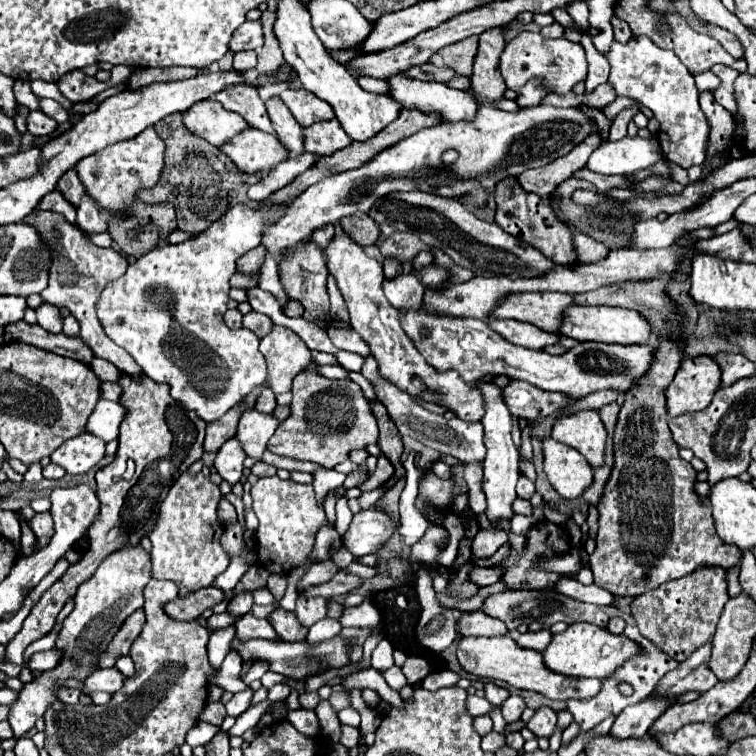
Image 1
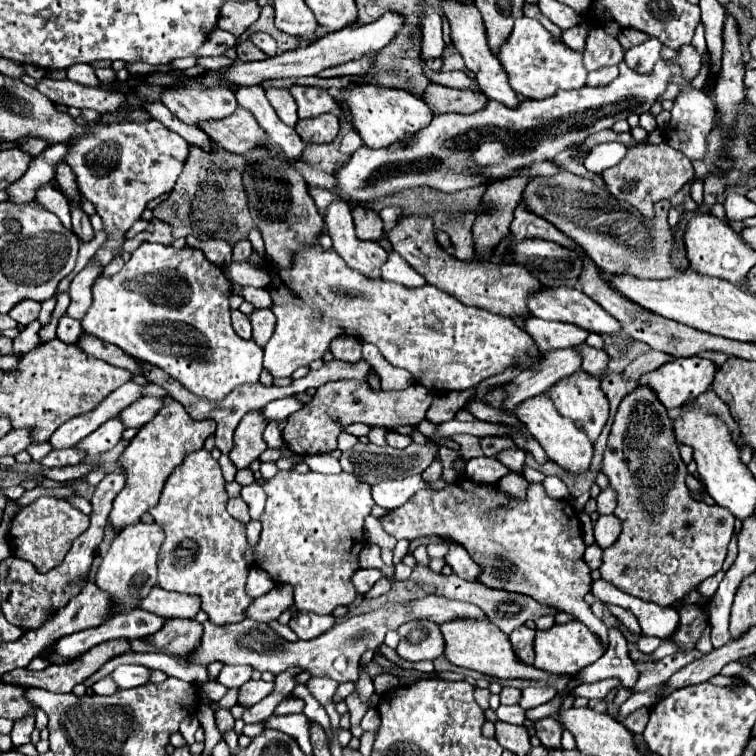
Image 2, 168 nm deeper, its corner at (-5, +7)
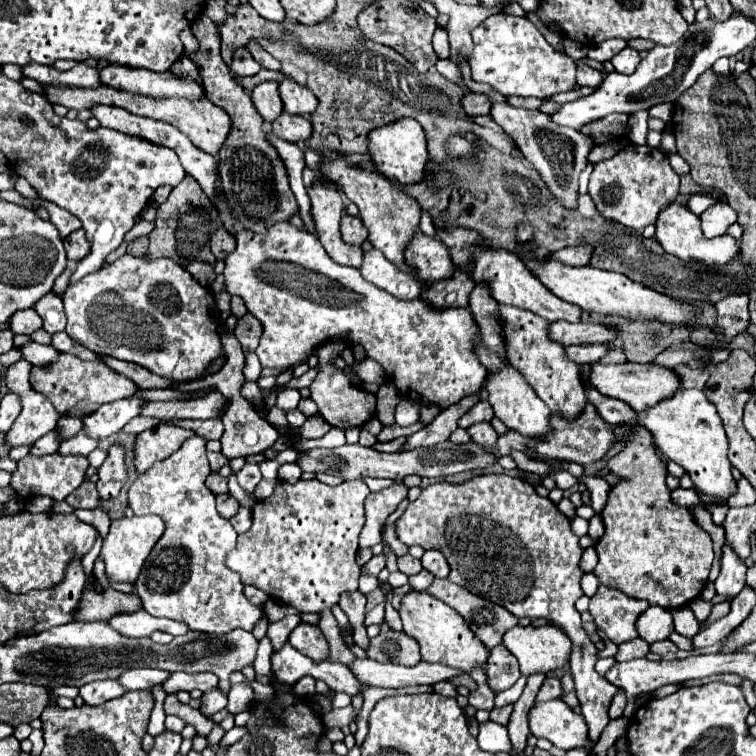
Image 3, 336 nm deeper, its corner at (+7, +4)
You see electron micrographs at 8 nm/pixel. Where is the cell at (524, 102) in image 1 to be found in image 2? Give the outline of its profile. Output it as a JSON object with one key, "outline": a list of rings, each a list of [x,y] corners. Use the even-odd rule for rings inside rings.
{"outline":[[[522,16],[514,22],[508,40],[500,46],[496,58],[500,60],[508,82],[514,92],[532,100],[544,100],[554,96],[558,90],[578,90],[586,84],[586,68],[582,54],[568,48],[562,40],[554,40],[552,34],[534,18]]]}

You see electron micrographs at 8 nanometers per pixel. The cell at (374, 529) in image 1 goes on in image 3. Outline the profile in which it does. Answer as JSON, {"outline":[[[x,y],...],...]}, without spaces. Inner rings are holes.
{"outline":[[[486,473],[476,475],[464,483],[442,481],[422,489],[420,497],[408,503],[404,515],[396,521],[396,537],[408,547],[420,545],[424,549],[442,551],[452,567],[452,577],[448,579],[460,587],[466,587],[470,593],[506,607],[516,617],[544,617],[566,631],[566,635],[574,643],[574,651],[570,657],[570,673],[574,677],[582,717],[586,719],[590,729],[588,735],[592,743],[596,743],[600,733],[610,723],[608,707],[616,693],[616,687],[596,673],[594,665],[600,659],[598,649],[594,641],[588,637],[586,629],[582,627],[582,617],[574,607],[574,603],[584,595],[580,587],[580,577],[584,575],[584,571],[578,567],[582,547],[578,545],[578,537],[570,531],[570,519],[562,515],[548,497],[540,497],[530,483],[524,483],[522,479],[510,475]]]}

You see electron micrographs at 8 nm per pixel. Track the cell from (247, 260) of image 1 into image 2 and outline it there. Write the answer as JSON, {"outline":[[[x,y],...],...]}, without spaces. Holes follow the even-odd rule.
{"outline":[[[240,240],[240,242],[234,244],[232,260],[234,260],[234,262],[244,262],[244,260],[248,260],[250,252],[252,252],[252,244],[250,244],[250,240]]]}

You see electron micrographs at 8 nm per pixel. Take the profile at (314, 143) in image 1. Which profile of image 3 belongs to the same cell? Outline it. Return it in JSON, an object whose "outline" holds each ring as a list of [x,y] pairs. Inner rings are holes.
{"outline":[[[282,113],[274,123],[272,123],[272,133],[284,141],[290,143],[302,143],[312,137],[312,123],[306,117],[300,115],[288,115]]]}

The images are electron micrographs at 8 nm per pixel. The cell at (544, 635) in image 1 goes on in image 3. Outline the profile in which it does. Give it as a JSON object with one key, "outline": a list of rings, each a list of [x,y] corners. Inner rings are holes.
{"outline":[[[504,643],[496,645],[490,651],[490,659],[488,659],[488,667],[486,667],[486,675],[488,675],[488,685],[494,693],[500,693],[508,687],[512,687],[518,677],[520,677],[520,669],[516,663],[516,657],[506,651]]]}

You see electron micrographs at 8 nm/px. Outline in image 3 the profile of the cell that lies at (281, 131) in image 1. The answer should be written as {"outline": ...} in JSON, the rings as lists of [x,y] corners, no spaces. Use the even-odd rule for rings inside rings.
{"outline":[[[264,81],[256,85],[252,91],[252,103],[256,105],[262,119],[268,123],[274,123],[284,113],[276,81]]]}

